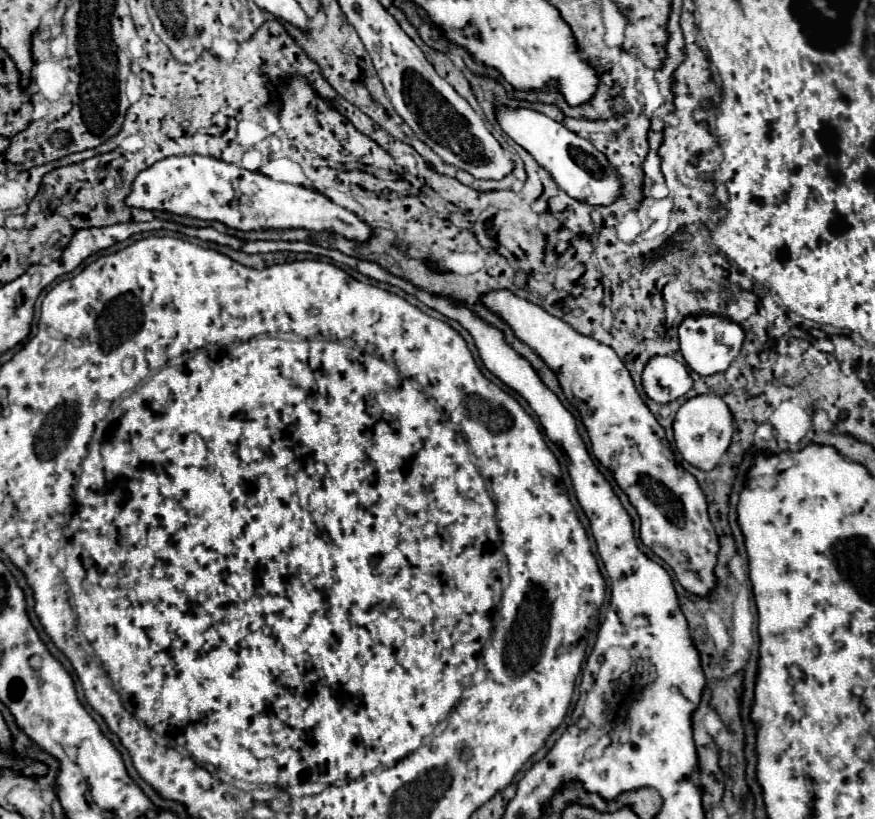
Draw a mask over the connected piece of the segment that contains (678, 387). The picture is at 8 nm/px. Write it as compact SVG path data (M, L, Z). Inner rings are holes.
M653 356L643 370L643 390L659 404L669 404L693 388L691 372L671 356Z

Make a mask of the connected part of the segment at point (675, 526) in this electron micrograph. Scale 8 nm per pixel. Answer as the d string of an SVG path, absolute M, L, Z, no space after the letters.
M505 288L489 290L489 292L481 294L481 302L487 310L491 310L501 320L505 320L509 324L509 328L513 330L513 334L523 344L533 348L537 352L537 356L555 372L555 376L557 376L557 380L563 388L563 394L567 396L567 400L581 414L581 420L583 420L583 424L587 428L587 434L591 438L593 456L605 468L611 470L611 474L617 480L619 488L627 494L629 502L635 506L635 510L641 518L641 530L639 530L641 542L671 566L671 570L675 572L679 584L685 590L689 590L693 594L699 594L699 596L709 594L709 588L713 588L713 584L715 584L713 568L717 564L719 544L717 544L715 528L711 526L709 516L707 516L705 494L699 488L697 480L675 464L673 452L671 452L669 442L665 438L665 430L655 420L655 416L649 412L649 408L643 404L641 396L637 394L637 390L633 386L629 370L619 360L615 350L601 344L601 342L597 342L595 338L579 334L577 330L573 330L561 318L551 316L549 312L545 312L541 306L529 302L527 298L515 296L511 290L505 290Z

